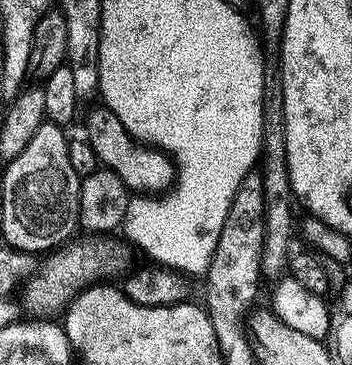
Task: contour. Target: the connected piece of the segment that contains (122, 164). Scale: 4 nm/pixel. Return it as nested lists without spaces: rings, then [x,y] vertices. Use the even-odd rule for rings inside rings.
[[[89,111],[86,120],[88,121],[86,139],[94,150],[97,161],[107,171],[113,172],[128,188],[129,193],[160,194],[173,187],[173,161],[165,153],[135,140],[126,130],[126,126],[122,126],[122,122],[118,122],[118,118],[114,113],[93,114]]]

